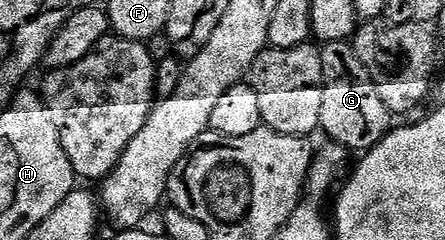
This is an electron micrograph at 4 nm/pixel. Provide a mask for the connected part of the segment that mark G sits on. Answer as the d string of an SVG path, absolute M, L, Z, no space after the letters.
M351 42L325 43L320 47L322 57L322 73L324 74L324 92L322 93L322 117L319 130L329 135L331 142L337 147L346 147L349 152L363 153L374 145L381 143L394 127L394 116L386 109L386 101L378 97L378 89L372 83L368 70L356 56L356 48Z

